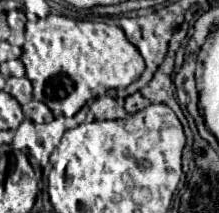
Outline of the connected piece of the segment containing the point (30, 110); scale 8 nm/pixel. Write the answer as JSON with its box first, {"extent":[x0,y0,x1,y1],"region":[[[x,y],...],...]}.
{"extent":[23,101,53,123],"region":[[[31,101],[31,103],[27,103],[27,105],[23,105],[23,113],[25,113],[25,117],[27,119],[31,119],[33,123],[47,123],[47,121],[51,121],[53,119],[53,115],[51,115],[51,111],[47,109],[47,105],[45,103],[39,103],[39,101]]]}

